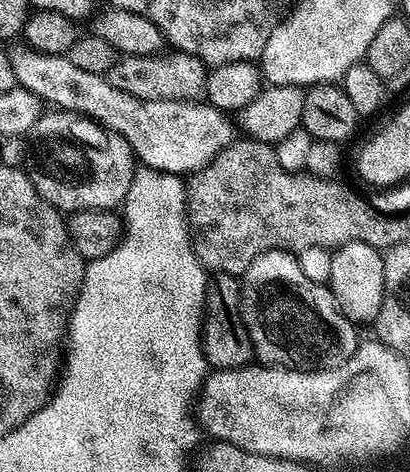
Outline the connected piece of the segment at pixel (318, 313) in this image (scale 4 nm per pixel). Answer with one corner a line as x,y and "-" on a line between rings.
274,249
273,251
265,251
261,255
257,255
257,259
253,259
253,263
249,263
247,270
241,274
239,285
239,313
237,309
238,320
242,321
244,329
247,331
247,340
251,343
254,356
258,358
264,365
278,365
280,369
331,369
335,365
346,361
355,351
357,338
356,326
344,317
343,312
335,303
335,296
332,295
330,288
326,284
313,282
306,276
299,266
299,258
294,253
288,253
286,249

